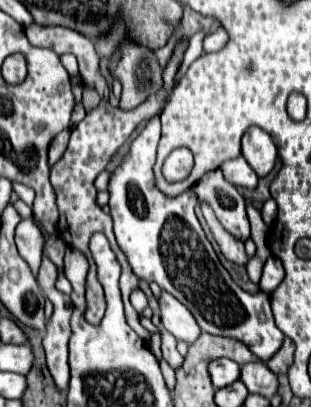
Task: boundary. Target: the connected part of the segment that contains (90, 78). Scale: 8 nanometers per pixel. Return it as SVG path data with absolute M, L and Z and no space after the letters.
M29 26L25 28L27 38L31 42L31 46L41 46L41 48L49 48L55 54L75 54L79 60L79 72L81 72L81 80L97 90L103 98L109 96L109 86L107 80L103 78L101 70L99 70L99 56L95 52L95 44L85 38L83 34L77 34L75 30L67 30L61 26Z

